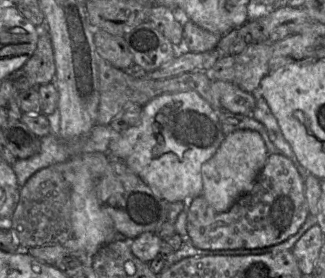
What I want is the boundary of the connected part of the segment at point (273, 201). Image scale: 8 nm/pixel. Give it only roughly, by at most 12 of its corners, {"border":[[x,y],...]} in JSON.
{"border":[[269,155],[225,212],[192,199],[187,234],[203,250],[274,246],[309,210],[304,179]]}

